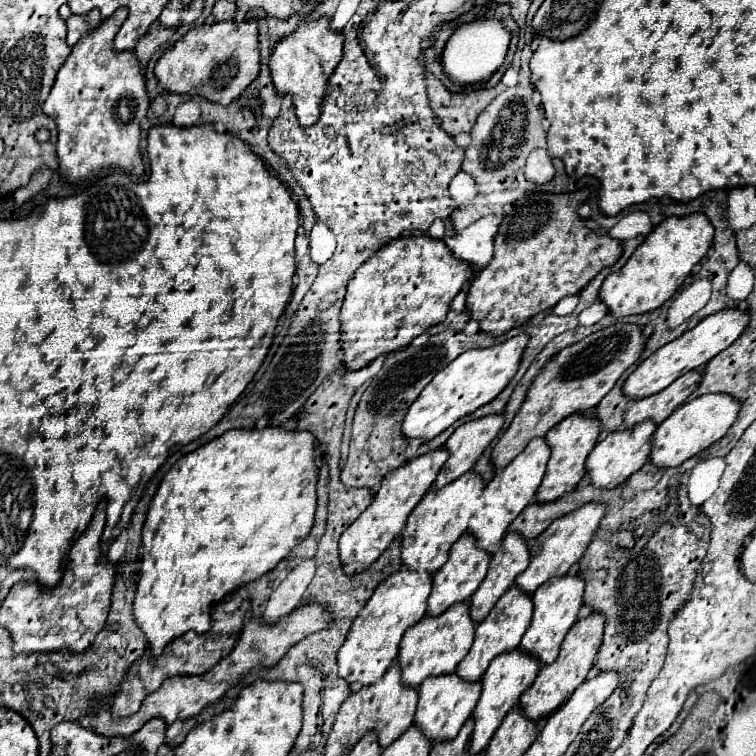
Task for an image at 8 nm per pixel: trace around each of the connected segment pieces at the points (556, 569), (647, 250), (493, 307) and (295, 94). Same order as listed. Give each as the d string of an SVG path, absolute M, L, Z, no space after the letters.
M587 503L583 509L575 509L575 513L567 513L559 519L555 519L533 543L531 543L531 563L529 567L515 579L515 583L527 591L533 593L539 585L549 581L555 575L565 575L573 563L583 557L587 551L587 545L593 539L593 533L597 531L601 519L607 515L607 505L603 503Z
M705 213L667 217L647 235L647 239L635 249L629 261L603 281L599 299L615 317L629 317L659 309L685 283L691 269L707 255L713 243L713 233L715 227L707 221Z
M581 189L581 191L575 191L575 193L543 193L543 191L539 191L539 193L529 193L527 197L521 197L515 205L511 205L511 213L507 213L507 215L503 217L503 221L501 221L501 225L499 225L499 231L497 231L497 235L495 235L495 253L493 253L493 259L489 261L489 265L487 265L483 271L477 273L477 277L473 279L473 283L471 283L471 287L469 287L469 293L467 293L467 311L471 313L473 319L477 319L477 321L481 323L481 329L483 329L483 331L487 331L487 333L491 333L491 335L497 337L497 335L503 335L505 331L509 331L509 329L513 329L513 327L525 325L525 323L527 323L531 317L535 317L537 313L555 307L563 297L573 295L573 293L579 293L603 267L615 265L615 261L617 261L617 259L621 257L621 253L623 253L621 243L619 243L617 239L609 237L609 235L597 235L595 231L591 231L591 229L585 225L585 219L579 217L579 207L587 201L587 197L589 197L589 191L587 191L587 189Z
M329 19L301 23L297 31L275 45L269 67L279 95L291 95L301 127L311 127L321 115L321 101L327 97L327 81L343 55L343 35L329 29Z

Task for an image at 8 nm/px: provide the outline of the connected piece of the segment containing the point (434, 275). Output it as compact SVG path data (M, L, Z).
M429 235L397 237L367 259L347 285L341 309L343 361L351 369L369 365L375 357L407 347L417 335L441 323L451 301L473 277L471 265L453 257L443 239Z

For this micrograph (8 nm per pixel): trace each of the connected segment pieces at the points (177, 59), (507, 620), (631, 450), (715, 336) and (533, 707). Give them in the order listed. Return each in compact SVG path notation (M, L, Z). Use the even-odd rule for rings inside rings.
M223 21L201 25L177 41L155 65L159 85L169 93L205 97L211 103L229 105L259 73L259 39L255 21Z
M515 585L511 589L505 591L505 595L497 601L497 605L491 609L491 613L477 625L477 633L475 633L475 641L467 653L467 657L459 663L457 667L457 675L465 681L479 681L485 673L485 669L489 667L491 659L497 657L499 653L511 651L515 647L519 647L523 633L527 631L527 625L531 623L531 597L523 597L523 593L519 593L515 589Z
M643 421L643 423L635 425L635 427L613 431L603 441L599 441L595 445L595 449L587 457L587 471L589 471L591 483L597 485L597 487L607 487L609 489L609 487L621 485L629 475L639 471L647 463L647 459L651 455L653 431L655 429L657 429L657 423Z
M733 307L717 311L717 313L709 315L709 317L705 317L695 327L687 329L681 337L669 341L667 345L657 349L651 357L647 357L627 377L627 381L623 385L623 393L627 393L629 397L635 397L635 399L659 393L661 389L669 387L675 379L685 375L687 371L693 371L693 369L699 369L703 365L707 365L707 361L711 361L717 353L727 349L743 333L743 329L747 327L747 321L751 321L751 313L747 313L747 309L733 309Z
M593 611L589 617L577 621L571 631L567 633L563 645L561 645L561 653L553 663L547 663L539 669L535 681L529 685L529 689L521 695L521 707L525 711L527 717L531 717L533 721L543 721L547 719L549 713L553 713L575 689L575 685L581 685L589 673L589 669L595 663L599 645L603 641L603 613Z

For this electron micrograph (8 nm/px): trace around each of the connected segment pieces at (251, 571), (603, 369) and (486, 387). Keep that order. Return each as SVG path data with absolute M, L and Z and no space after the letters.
M265 427L265 429L233 429L223 433L221 437L209 441L207 445L201 445L199 449L187 453L181 457L169 473L163 477L151 505L147 511L147 521L143 527L143 557L141 557L141 577L137 581L137 593L135 593L135 619L139 627L143 629L149 649L153 655L161 655L163 647L187 631L205 633L211 629L211 617L209 607L217 601L221 601L227 593L237 589L243 583L255 581L269 573L281 559L285 559L295 545L299 545L313 527L315 521L315 509L317 509L317 479L319 479L319 467L317 467L317 439L309 431L287 431L283 427Z
M617 323L587 335L583 341L569 345L557 353L533 381L525 403L515 415L505 435L495 445L491 459L497 469L503 469L515 455L519 455L533 437L543 437L565 417L577 411L589 411L615 387L619 377L641 359L647 337L637 323Z
M521 333L517 337L511 337L505 343L487 349L471 349L459 355L453 363L449 363L433 377L433 381L423 389L417 401L409 407L407 417L401 425L403 435L407 435L409 439L419 437L423 441L431 441L441 431L451 427L457 419L493 401L519 371L523 349L527 349L527 333Z

